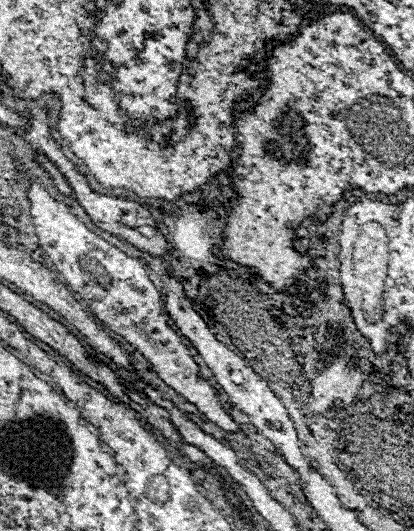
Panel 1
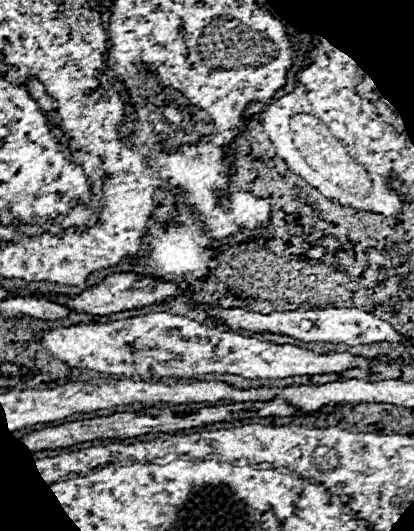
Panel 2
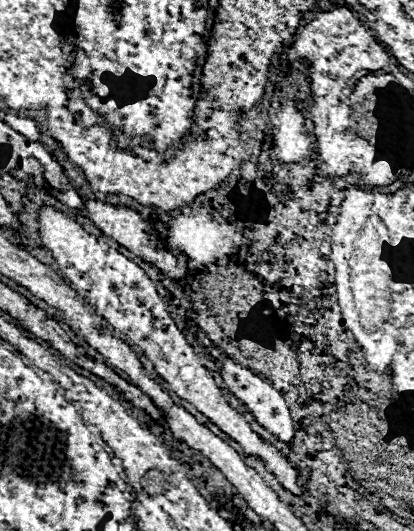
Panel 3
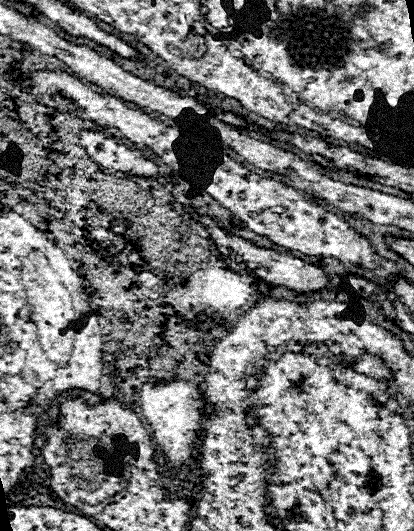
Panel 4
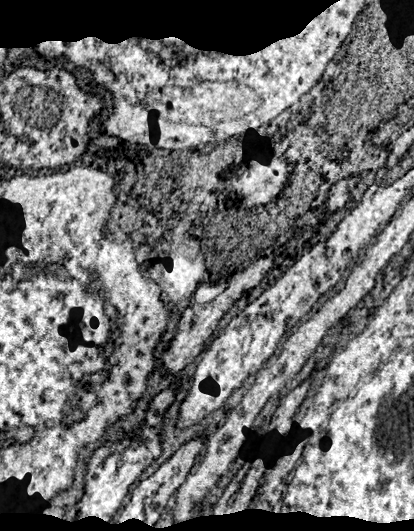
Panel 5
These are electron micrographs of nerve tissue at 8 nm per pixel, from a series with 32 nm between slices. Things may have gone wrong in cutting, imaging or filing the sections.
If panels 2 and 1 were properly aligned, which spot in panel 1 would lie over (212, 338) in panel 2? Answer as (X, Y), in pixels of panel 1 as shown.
(160, 321)

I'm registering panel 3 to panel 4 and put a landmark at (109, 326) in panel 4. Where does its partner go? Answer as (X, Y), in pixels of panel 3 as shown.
(319, 238)

